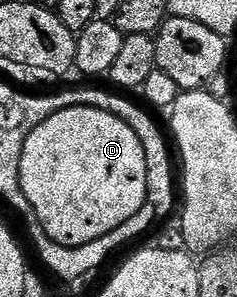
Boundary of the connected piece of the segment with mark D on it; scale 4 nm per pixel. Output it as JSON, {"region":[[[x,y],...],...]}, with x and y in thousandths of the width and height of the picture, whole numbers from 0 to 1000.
{"region":[[[287,360],[236,374],[114,461],[89,532],[89,633],[207,798],[270,832],[367,825],[599,721],[633,680],[620,529],[570,434],[473,374]]]}

